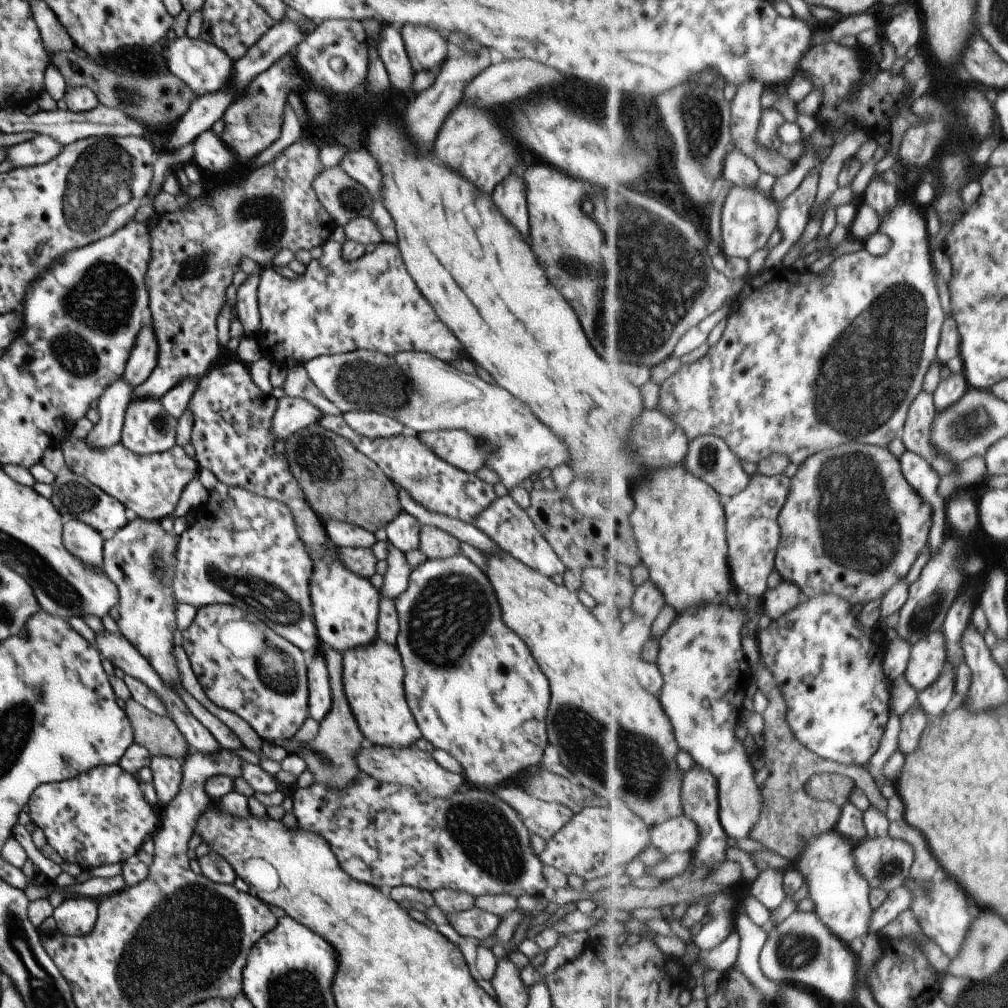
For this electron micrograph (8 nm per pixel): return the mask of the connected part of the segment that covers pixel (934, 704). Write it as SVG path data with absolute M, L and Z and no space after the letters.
M947 664L942 676L929 688L918 693L918 700L930 718L939 717L949 706L953 692L955 692L955 671Z

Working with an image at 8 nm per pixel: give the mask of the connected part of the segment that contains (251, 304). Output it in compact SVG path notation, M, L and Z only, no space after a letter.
M259 273L249 274L236 288L236 301L234 304L236 316L243 327L247 337L254 338L259 328L258 304L256 301L256 288Z

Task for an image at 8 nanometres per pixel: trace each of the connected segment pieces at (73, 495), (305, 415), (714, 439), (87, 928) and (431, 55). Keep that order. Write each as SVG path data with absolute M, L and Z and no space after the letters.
M65 465L58 470L50 486L52 494L49 500L61 517L61 525L71 519L78 520L96 530L105 540L129 520L128 510L116 498L105 494L97 485L91 484Z
M285 395L277 401L272 416L272 431L276 440L285 438L307 425L317 423L322 416L322 412L308 400Z
M703 435L690 441L689 452L683 464L689 472L714 486L724 499L743 492L752 479L752 474L745 467L745 461L724 438L715 435Z
M67 898L53 909L56 930L62 935L82 937L91 932L95 924L97 901L87 898Z
M403 26L401 28L401 40L405 44L405 52L409 56L409 62L415 72L423 68L435 68L443 62L447 44L439 36L437 30L425 28L425 26Z

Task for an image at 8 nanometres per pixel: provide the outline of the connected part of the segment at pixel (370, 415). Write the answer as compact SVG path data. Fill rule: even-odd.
M347 411L342 417L353 432L369 438L394 437L403 430L398 420L375 411Z

